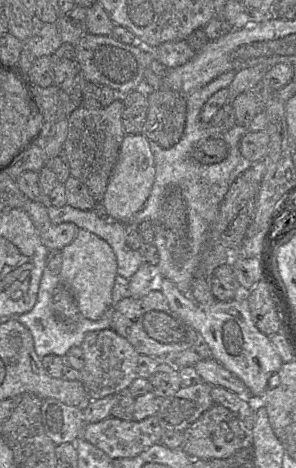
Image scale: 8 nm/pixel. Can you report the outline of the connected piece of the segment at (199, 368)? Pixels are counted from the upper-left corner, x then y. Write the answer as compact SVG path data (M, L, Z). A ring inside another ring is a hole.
M212 357L197 362L194 367L203 382L224 387L244 397L251 396L243 381Z

